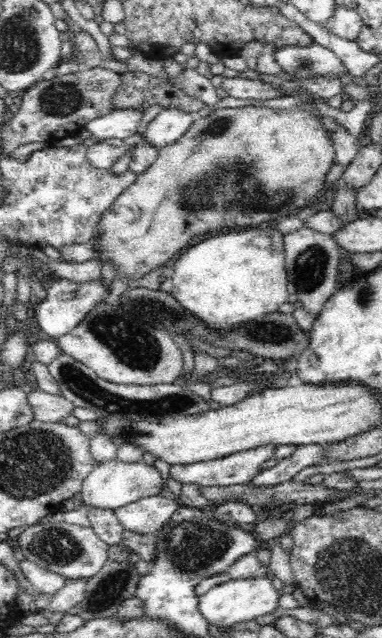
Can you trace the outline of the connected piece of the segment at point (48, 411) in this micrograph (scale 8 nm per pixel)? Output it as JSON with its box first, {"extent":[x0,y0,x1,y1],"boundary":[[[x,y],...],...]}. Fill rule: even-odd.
{"extent":[27,388,76,423],"boundary":[[[38,388],[27,393],[27,400],[34,420],[42,423],[60,422],[63,417],[71,415],[72,409],[76,407],[64,396],[52,395]]]}

